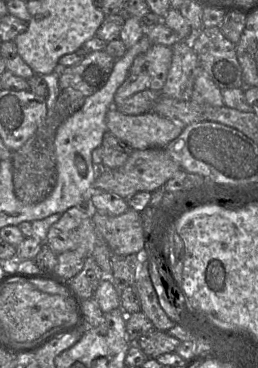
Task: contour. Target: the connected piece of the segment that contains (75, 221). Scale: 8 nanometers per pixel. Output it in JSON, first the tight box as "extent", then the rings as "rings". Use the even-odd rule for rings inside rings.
{"extent":[45,207,96,256],"rings":[[[71,207],[49,228],[45,243],[56,253],[75,251],[92,256],[96,245],[96,228],[92,218],[80,207]]]}

